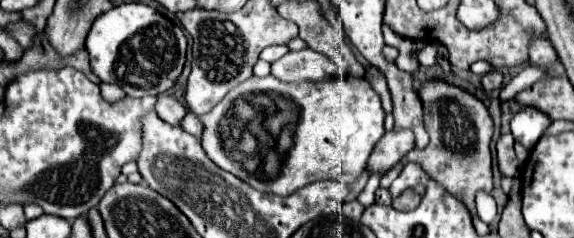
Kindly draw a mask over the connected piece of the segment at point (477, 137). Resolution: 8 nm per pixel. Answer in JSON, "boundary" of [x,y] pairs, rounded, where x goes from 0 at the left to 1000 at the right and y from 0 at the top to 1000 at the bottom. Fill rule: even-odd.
{"boundary":[[[746,336],[735,353],[732,370],[732,412],[735,412],[735,437],[739,437],[739,529],[742,529],[742,555],[749,571],[749,597],[742,622],[721,622],[714,630],[686,706],[679,706],[669,739],[666,739],[666,765],[662,782],[666,790],[676,790],[690,748],[693,731],[700,723],[704,689],[707,681],[728,681],[760,765],[770,765],[770,782],[794,832],[801,832],[822,891],[822,908],[829,908],[829,807],[843,798],[843,807],[857,807],[857,697],[854,697],[854,580],[857,580],[857,496],[847,462],[847,445],[840,437],[840,420],[833,420],[829,403],[794,370],[794,361],[784,361],[770,336]]]}

